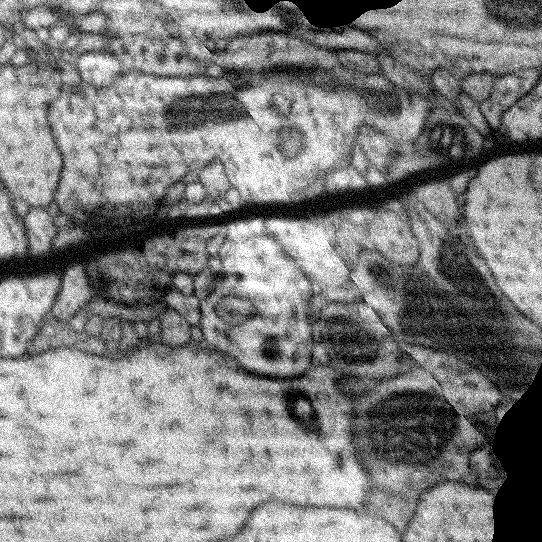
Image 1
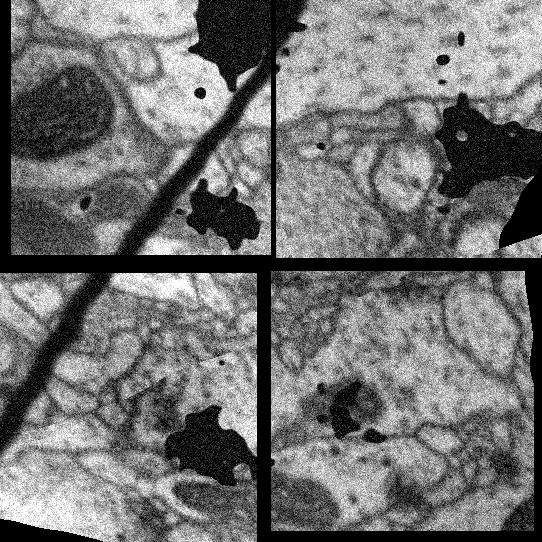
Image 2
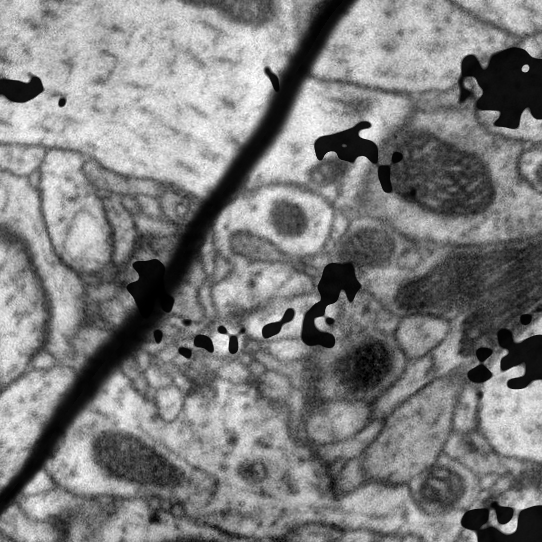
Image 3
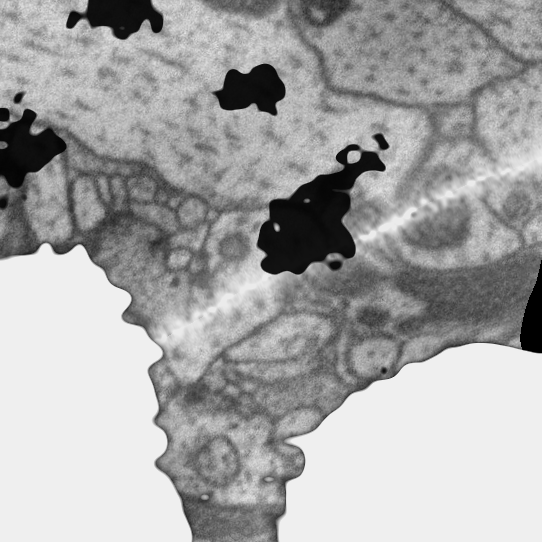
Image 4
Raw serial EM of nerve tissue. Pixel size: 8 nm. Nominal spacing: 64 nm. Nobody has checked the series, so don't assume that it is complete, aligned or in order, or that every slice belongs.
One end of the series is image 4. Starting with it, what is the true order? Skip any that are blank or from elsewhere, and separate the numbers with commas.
4, 1, 3, 2

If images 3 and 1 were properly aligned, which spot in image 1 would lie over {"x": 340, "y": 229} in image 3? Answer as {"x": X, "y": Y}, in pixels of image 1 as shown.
{"x": 320, "y": 354}

